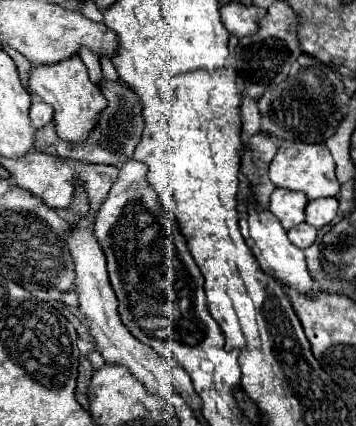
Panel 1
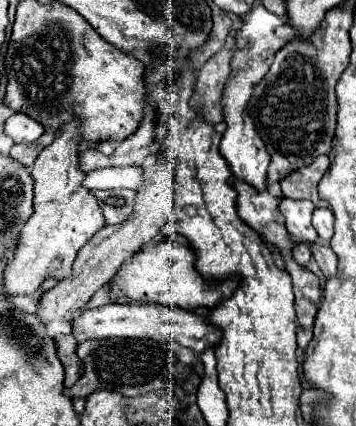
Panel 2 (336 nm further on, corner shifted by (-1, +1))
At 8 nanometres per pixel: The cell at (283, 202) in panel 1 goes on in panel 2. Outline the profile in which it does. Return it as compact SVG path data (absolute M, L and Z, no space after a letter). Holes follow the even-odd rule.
M281 199L279 211L285 217L285 227L289 235L297 237L299 241L317 241L319 235L311 225L311 213L315 205L311 201L295 201L295 199Z

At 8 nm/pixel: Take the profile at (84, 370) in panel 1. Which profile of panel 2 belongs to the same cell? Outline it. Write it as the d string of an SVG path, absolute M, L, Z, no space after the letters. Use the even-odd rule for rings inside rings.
M69 333L69 335L55 335L53 337L55 343L57 343L57 355L65 367L65 387L71 387L79 377L81 377L81 361L75 353L77 349L77 341L75 337Z

